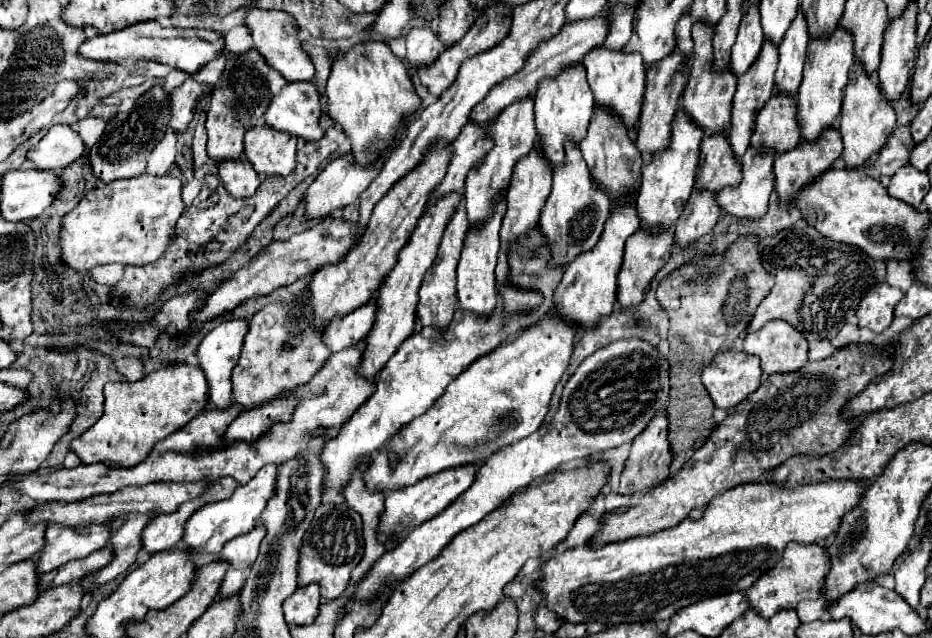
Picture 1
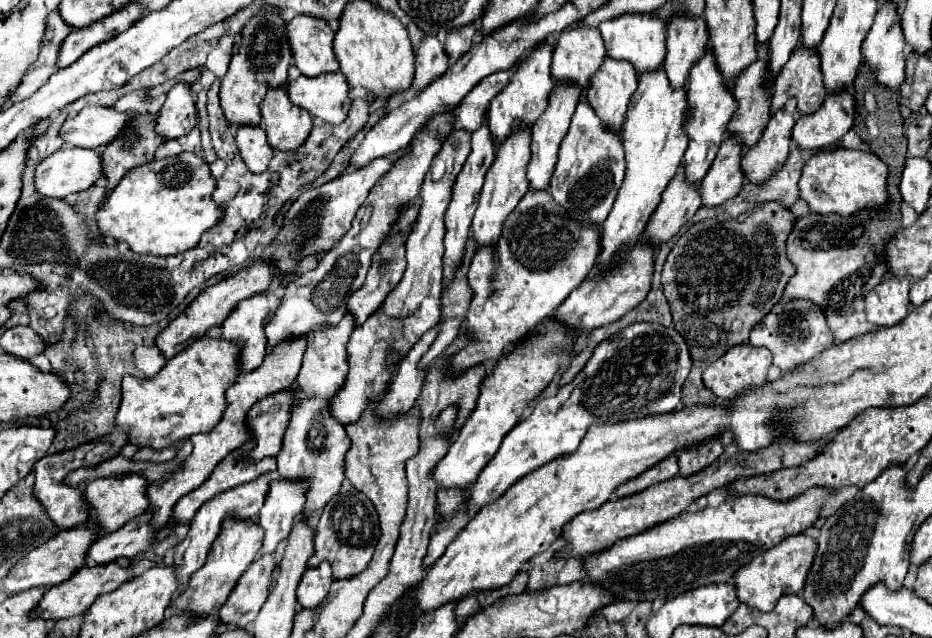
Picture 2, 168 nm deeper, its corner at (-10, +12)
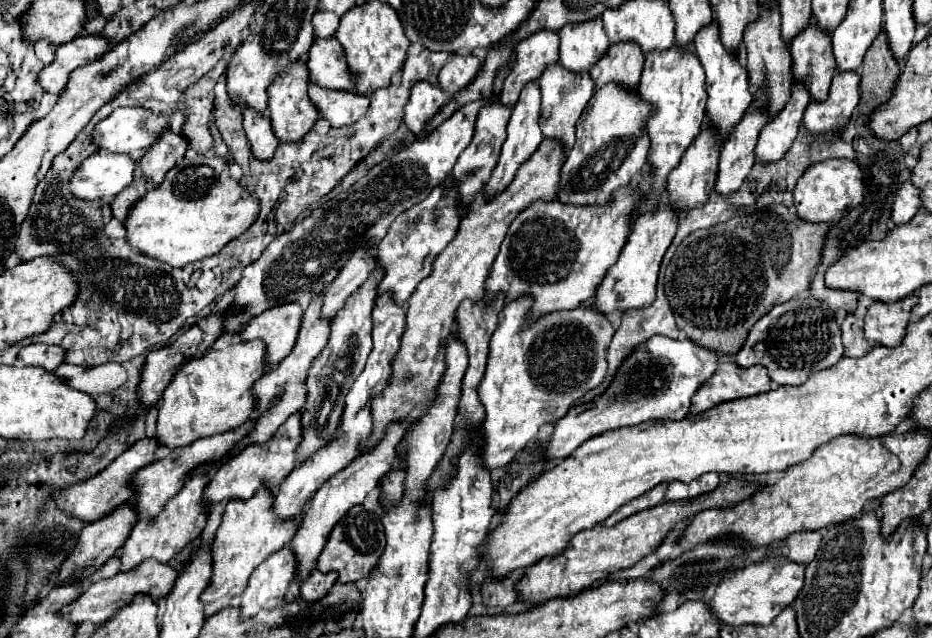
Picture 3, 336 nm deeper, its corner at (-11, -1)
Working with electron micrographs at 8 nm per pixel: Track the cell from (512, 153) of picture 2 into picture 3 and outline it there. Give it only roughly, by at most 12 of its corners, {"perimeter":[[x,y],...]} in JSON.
{"perimeter":[[539,83],[515,103],[485,199],[513,181],[543,141]]}

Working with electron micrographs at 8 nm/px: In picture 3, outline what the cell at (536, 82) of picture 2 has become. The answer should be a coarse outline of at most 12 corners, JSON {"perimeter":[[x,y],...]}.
{"perimeter":[[533,33],[515,47],[499,95],[513,107],[525,83],[559,61],[559,35]]}

